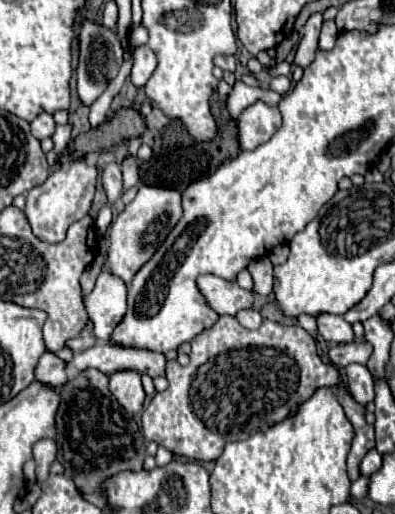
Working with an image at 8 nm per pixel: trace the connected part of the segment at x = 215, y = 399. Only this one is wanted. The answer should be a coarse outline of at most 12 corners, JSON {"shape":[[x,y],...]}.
{"shape":[[220,317],[168,361],[146,441],[192,461],[294,415],[322,385],[374,449],[364,405],[298,325]]}

